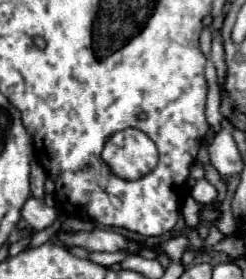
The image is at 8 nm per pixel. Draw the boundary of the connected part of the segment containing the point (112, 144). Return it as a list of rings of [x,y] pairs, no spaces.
[[[123,129],[107,139],[101,157],[115,175],[139,179],[157,165],[159,153],[155,143],[143,131]]]

